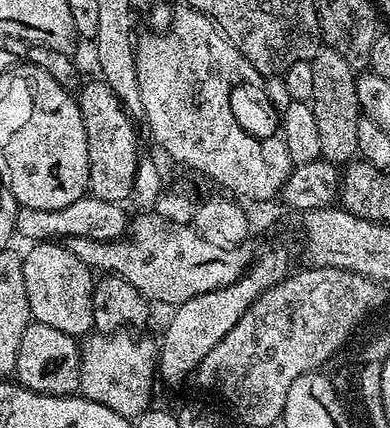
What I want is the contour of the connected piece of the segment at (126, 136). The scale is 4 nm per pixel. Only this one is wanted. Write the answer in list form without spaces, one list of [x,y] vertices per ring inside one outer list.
[[[103,80],[88,83],[82,91],[77,91],[76,97],[80,116],[84,120],[84,136],[88,136],[89,197],[125,203],[131,197],[140,159],[138,134],[134,131],[135,119],[127,114],[121,100]]]

